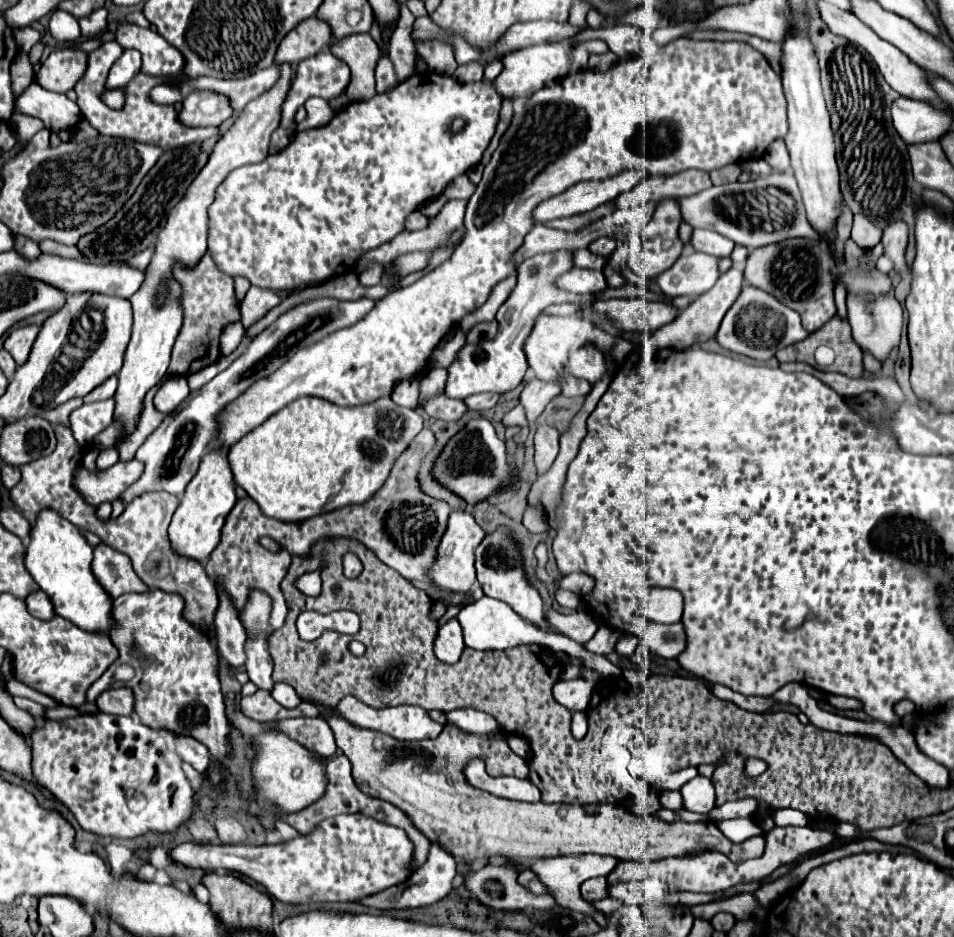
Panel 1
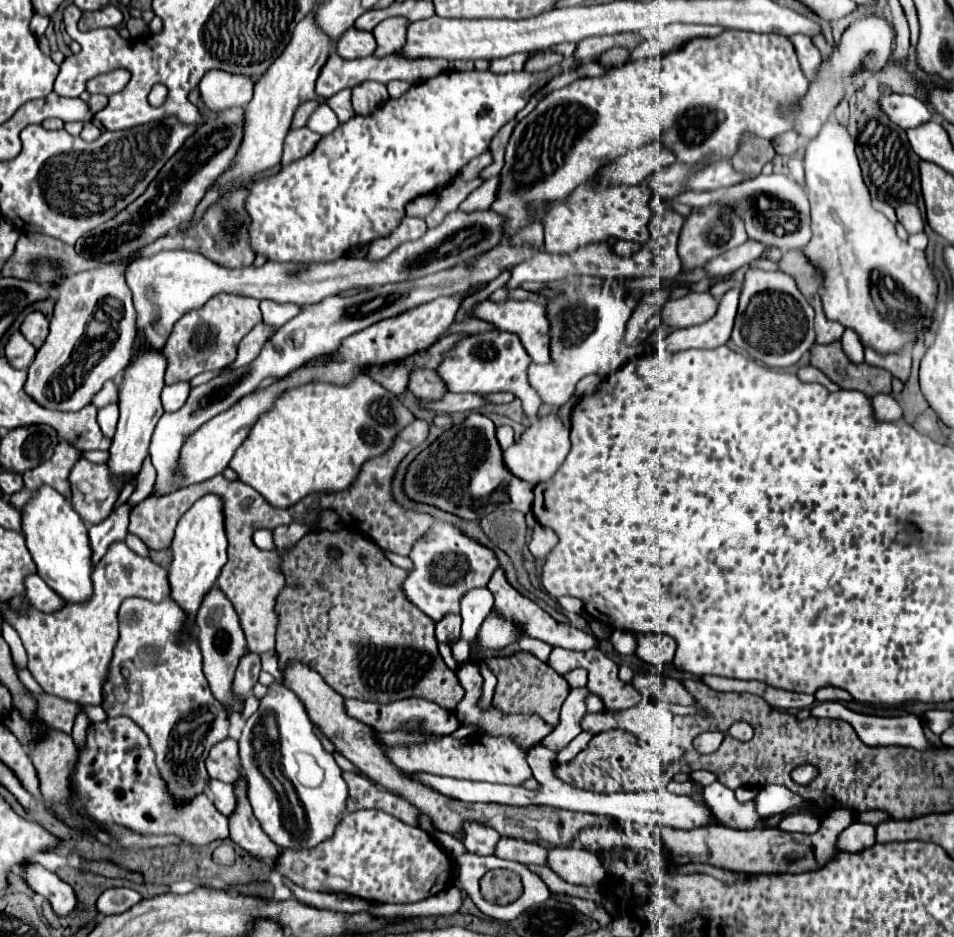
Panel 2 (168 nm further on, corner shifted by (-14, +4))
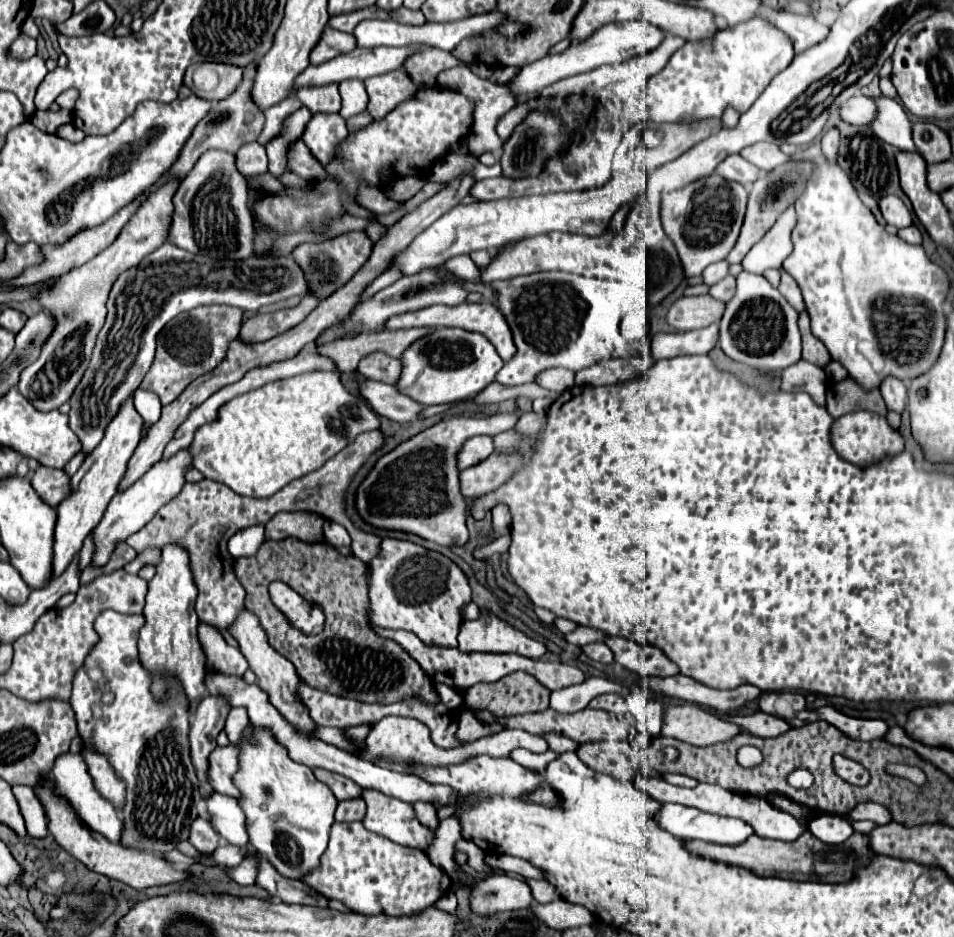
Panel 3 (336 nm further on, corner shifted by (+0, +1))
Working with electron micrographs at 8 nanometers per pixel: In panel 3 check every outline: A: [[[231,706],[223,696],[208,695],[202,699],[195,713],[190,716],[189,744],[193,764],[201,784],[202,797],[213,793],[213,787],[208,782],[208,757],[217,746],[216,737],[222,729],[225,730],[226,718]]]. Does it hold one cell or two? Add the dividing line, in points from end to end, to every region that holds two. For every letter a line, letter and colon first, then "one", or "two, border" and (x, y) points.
A: one

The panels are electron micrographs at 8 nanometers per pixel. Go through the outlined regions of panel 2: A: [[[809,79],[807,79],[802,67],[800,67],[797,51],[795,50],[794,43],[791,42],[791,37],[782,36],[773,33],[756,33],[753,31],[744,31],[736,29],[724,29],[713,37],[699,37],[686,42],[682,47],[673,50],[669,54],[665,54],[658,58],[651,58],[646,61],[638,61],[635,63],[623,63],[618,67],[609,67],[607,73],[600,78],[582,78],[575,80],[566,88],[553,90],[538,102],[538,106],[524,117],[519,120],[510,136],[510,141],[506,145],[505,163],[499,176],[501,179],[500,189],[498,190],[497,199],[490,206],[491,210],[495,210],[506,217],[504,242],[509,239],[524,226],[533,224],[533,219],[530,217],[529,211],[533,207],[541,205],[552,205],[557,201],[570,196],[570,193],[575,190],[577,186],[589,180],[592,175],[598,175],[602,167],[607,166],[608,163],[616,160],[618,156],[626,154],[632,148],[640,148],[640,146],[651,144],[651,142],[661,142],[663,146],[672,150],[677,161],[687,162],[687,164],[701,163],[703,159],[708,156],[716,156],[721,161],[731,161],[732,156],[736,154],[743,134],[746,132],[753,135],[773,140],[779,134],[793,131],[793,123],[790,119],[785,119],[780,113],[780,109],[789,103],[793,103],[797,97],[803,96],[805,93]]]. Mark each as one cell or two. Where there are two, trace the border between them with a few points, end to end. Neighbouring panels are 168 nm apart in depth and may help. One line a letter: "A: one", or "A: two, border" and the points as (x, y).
A: one

